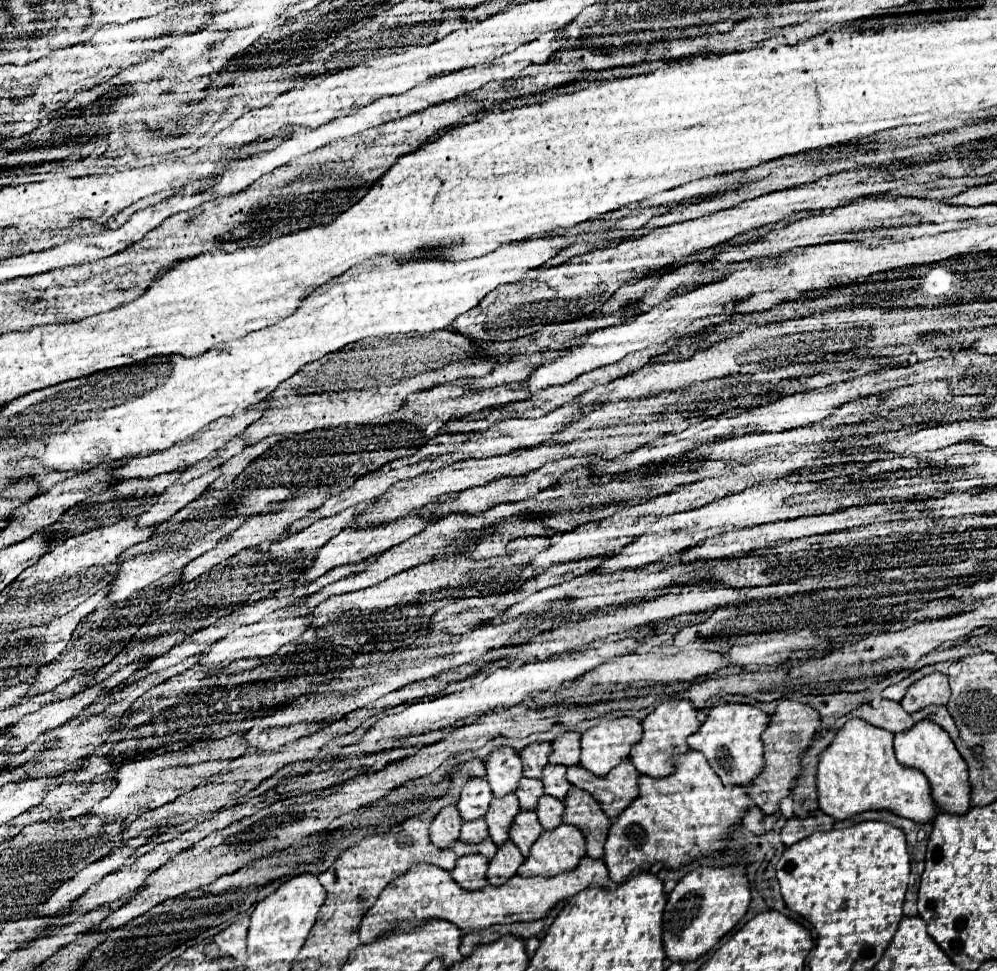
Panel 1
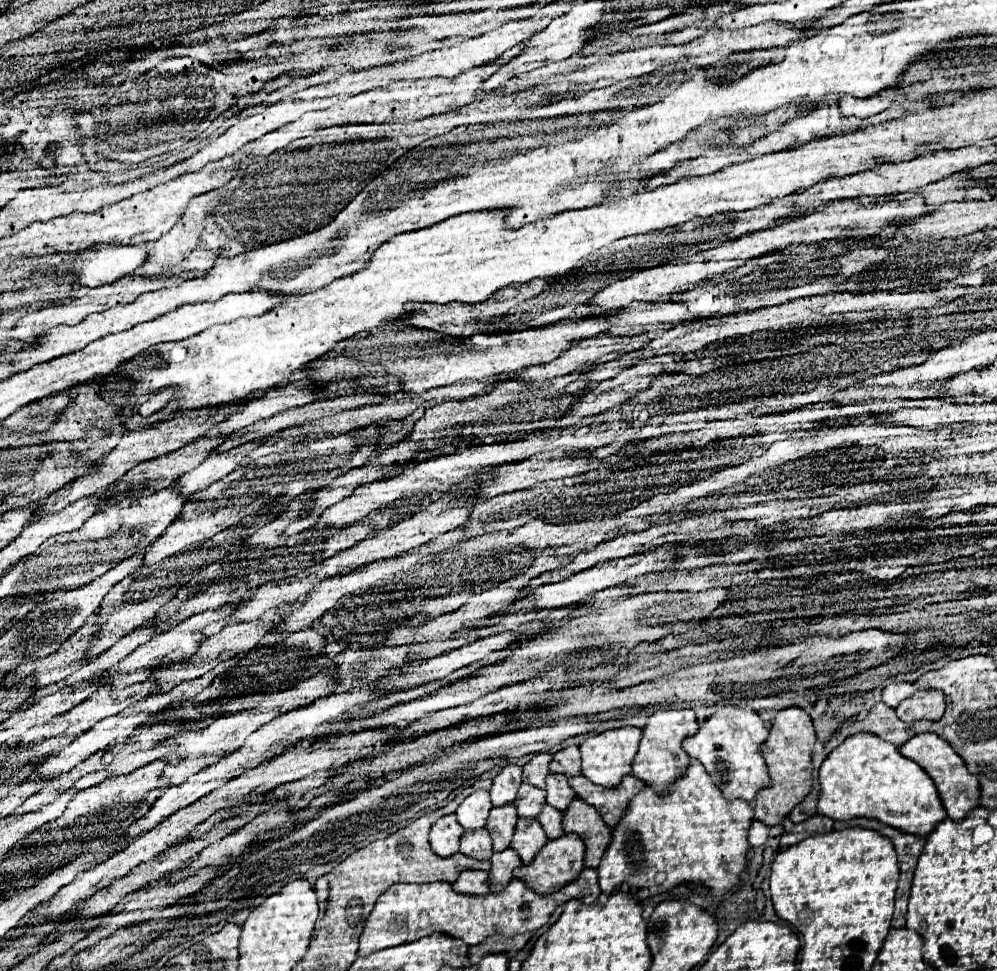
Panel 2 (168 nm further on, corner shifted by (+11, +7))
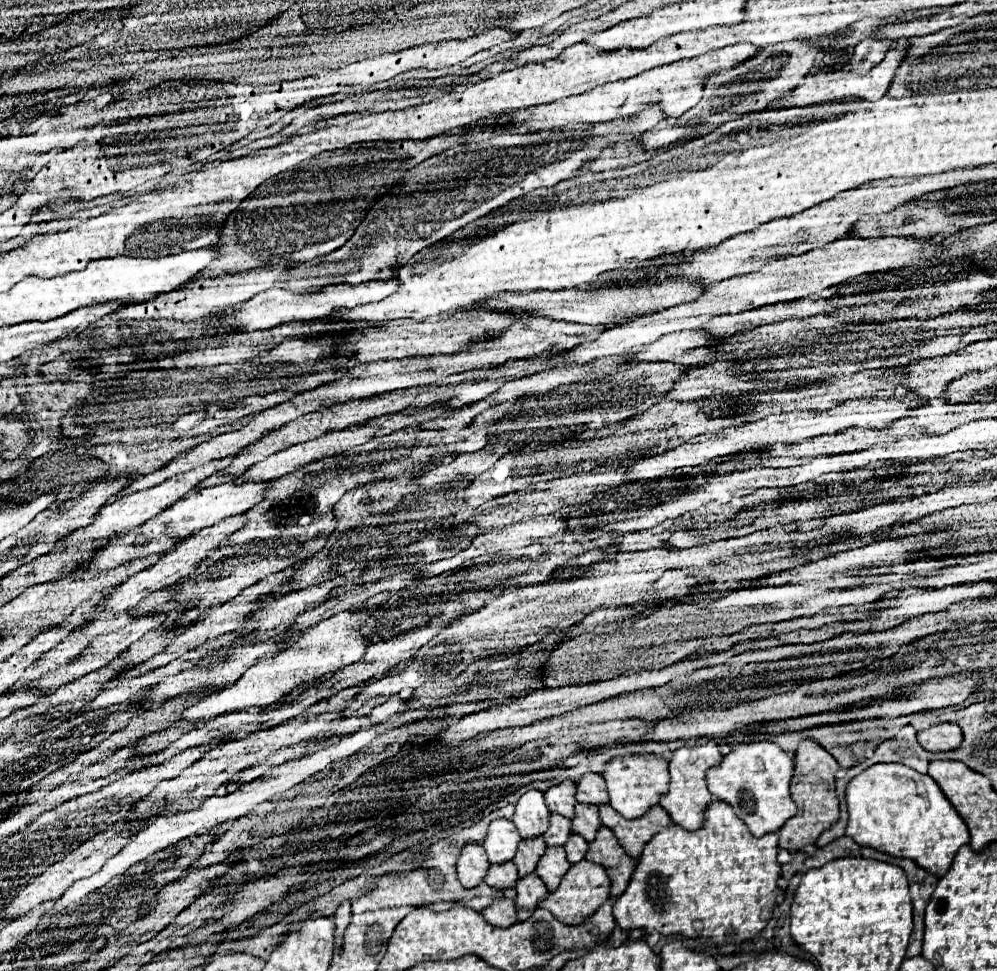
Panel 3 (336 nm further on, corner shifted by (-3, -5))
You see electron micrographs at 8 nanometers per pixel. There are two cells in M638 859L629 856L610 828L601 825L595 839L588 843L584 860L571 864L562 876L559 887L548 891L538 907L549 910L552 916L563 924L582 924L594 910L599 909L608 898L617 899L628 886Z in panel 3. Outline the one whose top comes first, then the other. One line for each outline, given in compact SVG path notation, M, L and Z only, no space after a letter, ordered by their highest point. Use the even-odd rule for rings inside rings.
M601 825L600 828L597 829L595 839L588 843L588 850L586 850L584 859L595 862L596 865L603 866L610 880L610 897L612 897L612 899L617 899L623 894L638 864L638 859L629 856L629 854L625 852L625 849L621 846L612 830L605 825Z
M583 861L571 864L567 873L562 876L559 887L554 891L548 891L547 897L542 898L538 907L549 910L552 916L563 924L582 924L594 910L599 909L610 898L610 880L603 866L595 862Z

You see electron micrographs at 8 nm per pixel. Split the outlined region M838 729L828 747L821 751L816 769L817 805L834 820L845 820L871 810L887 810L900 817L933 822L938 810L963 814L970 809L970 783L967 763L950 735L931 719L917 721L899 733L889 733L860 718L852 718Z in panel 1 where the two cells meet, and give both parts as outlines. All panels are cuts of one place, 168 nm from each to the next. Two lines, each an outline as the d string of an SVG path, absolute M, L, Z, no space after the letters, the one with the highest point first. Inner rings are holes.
M852 718L845 724L818 757L815 780L819 809L834 820L849 819L863 811L887 810L916 822L933 822L939 809L931 797L929 783L921 772L898 763L894 752L894 734L860 718Z
M931 719L917 721L905 731L894 734L894 752L900 765L925 775L938 809L963 814L970 809L970 783L967 763L964 761L950 735Z

